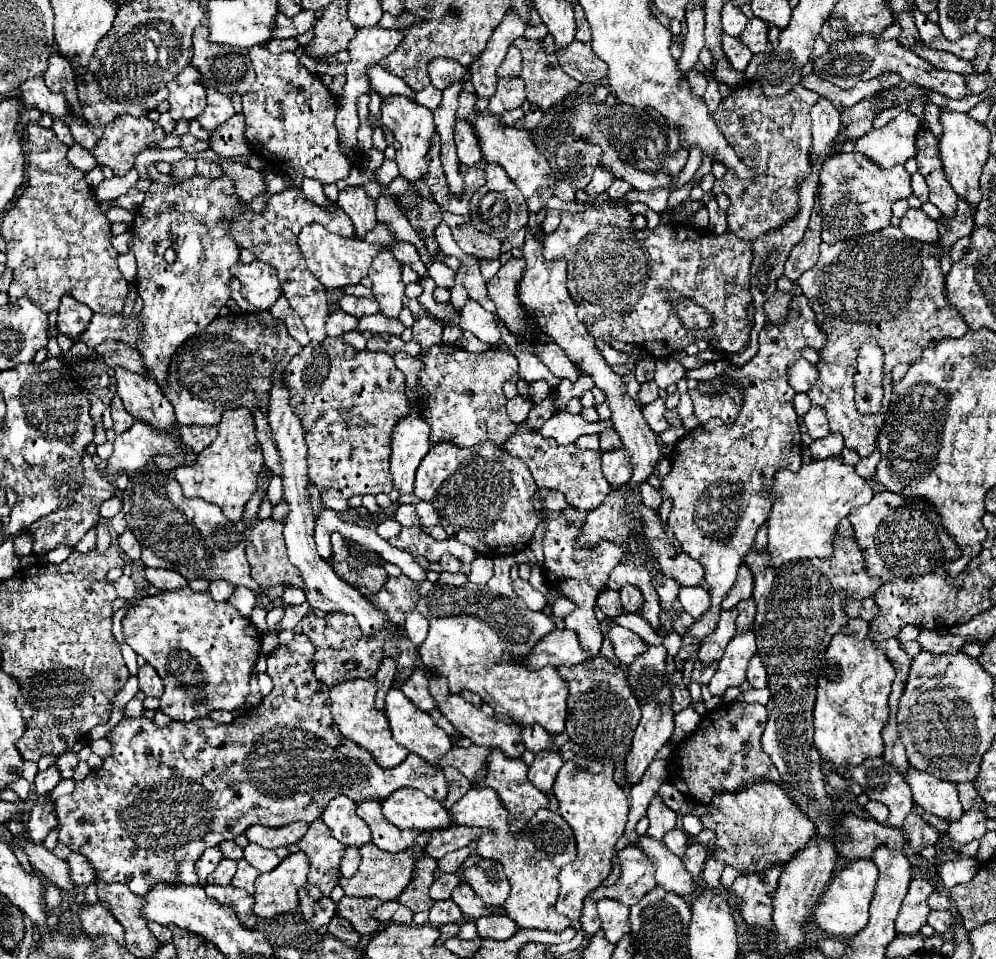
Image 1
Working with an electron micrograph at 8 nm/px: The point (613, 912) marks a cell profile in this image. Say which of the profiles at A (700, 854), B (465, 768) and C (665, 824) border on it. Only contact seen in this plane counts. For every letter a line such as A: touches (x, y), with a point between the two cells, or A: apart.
A: apart
B: apart
C: apart

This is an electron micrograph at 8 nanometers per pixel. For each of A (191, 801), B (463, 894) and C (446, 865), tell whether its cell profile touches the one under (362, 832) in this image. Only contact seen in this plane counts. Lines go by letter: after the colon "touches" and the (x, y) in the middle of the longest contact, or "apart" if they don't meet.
A: touches (337, 797)
B: apart
C: apart

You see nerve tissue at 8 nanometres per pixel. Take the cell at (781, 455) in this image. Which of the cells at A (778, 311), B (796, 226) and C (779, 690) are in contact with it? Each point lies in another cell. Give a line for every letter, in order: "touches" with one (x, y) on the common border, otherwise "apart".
A: touches (786, 316)
B: touches (758, 347)
C: touches (746, 554)

